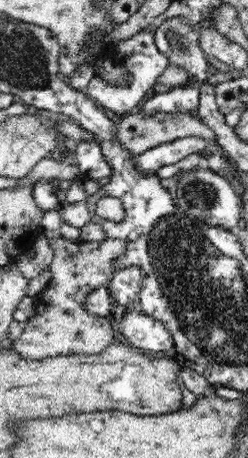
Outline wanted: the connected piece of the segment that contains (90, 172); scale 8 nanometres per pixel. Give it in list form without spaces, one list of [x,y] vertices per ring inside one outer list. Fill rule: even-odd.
[[[78,141],[75,150],[73,160],[77,162],[79,173],[86,175],[87,179],[98,181],[112,174],[113,166],[98,144],[90,141]]]

